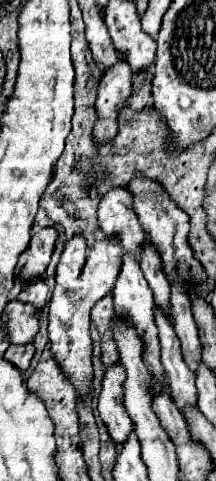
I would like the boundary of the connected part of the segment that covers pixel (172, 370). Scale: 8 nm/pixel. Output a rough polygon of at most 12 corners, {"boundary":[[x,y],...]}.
{"boundary":[[155,305],[161,363],[179,409],[197,403],[187,367],[173,323]]}

